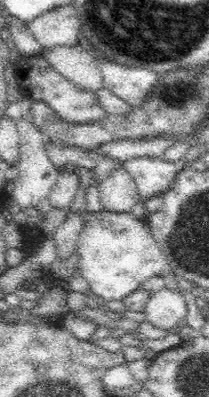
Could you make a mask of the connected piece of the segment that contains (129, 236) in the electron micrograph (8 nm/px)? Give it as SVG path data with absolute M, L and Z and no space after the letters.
M87 211L84 212L84 219L88 226L78 242L80 260L77 267L97 299L123 302L134 291L139 291L144 282L168 271L166 256L153 240L143 219L137 219L131 213L88 214Z

